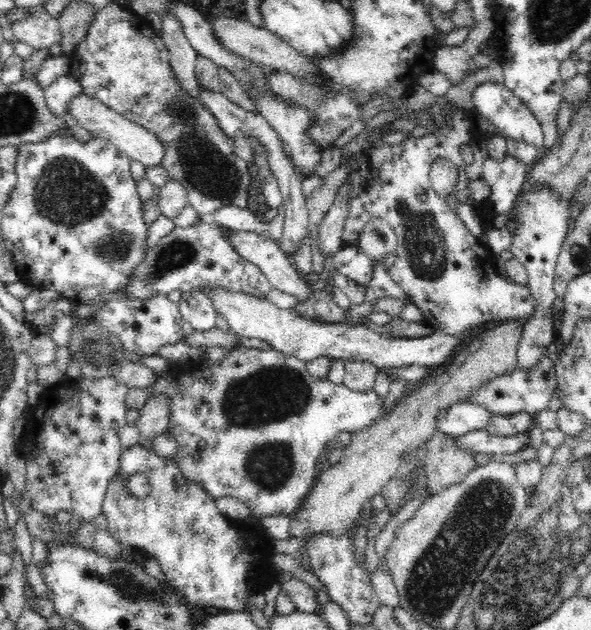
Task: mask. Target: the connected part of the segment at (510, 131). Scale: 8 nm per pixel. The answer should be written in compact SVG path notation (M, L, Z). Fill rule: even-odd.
M484 82L478 85L473 91L473 103L474 109L477 109L482 117L489 119L499 130L496 134L503 137L512 137L516 142L526 142L534 145L541 151L547 147L538 118L504 84Z

